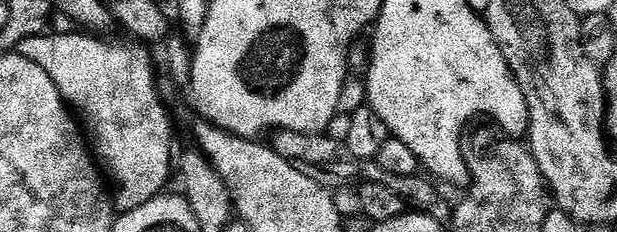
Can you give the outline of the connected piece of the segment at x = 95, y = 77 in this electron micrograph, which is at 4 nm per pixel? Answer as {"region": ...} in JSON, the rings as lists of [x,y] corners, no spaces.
{"region":[[[79,31],[74,34],[26,38],[16,49],[22,56],[32,59],[40,67],[44,67],[44,71],[48,71],[52,83],[56,83],[67,106],[80,118],[97,160],[104,163],[105,172],[110,172],[118,184],[118,190],[113,190],[112,193],[115,210],[127,213],[136,207],[144,207],[144,203],[159,196],[165,190],[162,188],[170,181],[170,173],[172,177],[170,117],[166,114],[166,105],[158,94],[157,83],[154,82],[151,50],[142,43],[105,45],[102,41],[105,40],[101,36]]]}

